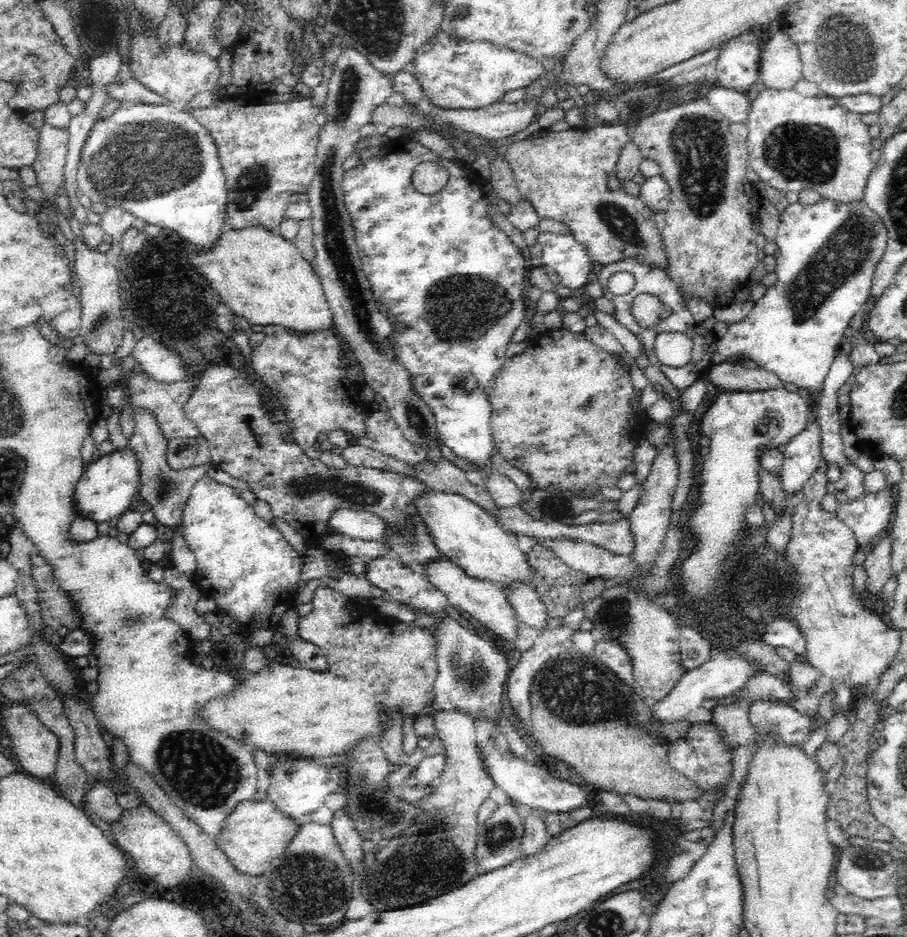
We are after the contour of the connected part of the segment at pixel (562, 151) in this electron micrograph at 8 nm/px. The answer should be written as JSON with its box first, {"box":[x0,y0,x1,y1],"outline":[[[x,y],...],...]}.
{"box":[506,123,669,275],"outline":[[[598,123],[590,129],[570,128],[559,132],[537,130],[530,138],[510,144],[506,159],[512,165],[519,193],[534,203],[538,216],[562,221],[570,227],[576,240],[588,245],[598,265],[631,260],[669,275],[661,216],[653,213],[639,196],[607,187],[608,173],[614,170],[628,144],[624,125],[617,123]]]}

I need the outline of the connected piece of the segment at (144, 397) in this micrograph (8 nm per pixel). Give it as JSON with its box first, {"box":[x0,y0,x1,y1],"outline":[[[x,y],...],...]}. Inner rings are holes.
{"box":[128,372,200,439],"outline":[[[133,372],[129,378],[128,393],[130,393],[130,405],[134,410],[140,410],[140,408],[146,408],[156,414],[158,423],[160,423],[160,429],[164,436],[169,439],[175,438],[198,438],[200,431],[194,424],[186,420],[182,408],[184,404],[188,402],[190,398],[190,386],[185,380],[178,380],[176,384],[164,384],[153,380],[145,373]]]}

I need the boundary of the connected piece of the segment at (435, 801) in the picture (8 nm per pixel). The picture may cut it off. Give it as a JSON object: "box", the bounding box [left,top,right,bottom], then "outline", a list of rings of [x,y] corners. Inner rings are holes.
{"box":[362,710,496,911],"outline":[[[452,710],[432,712],[432,715],[436,717],[436,736],[445,745],[446,764],[440,776],[442,782],[432,796],[417,803],[427,814],[419,817],[417,824],[402,837],[375,851],[376,861],[366,872],[362,896],[378,911],[422,904],[467,884],[481,874],[475,858],[476,833],[479,830],[477,808],[496,785],[484,772],[475,742],[475,720],[472,716]]]}

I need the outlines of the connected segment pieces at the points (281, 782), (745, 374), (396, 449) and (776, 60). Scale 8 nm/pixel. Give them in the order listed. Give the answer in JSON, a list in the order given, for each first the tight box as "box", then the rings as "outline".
[{"box":[266,756,341,822],"outline":[[[280,756],[278,764],[273,764],[269,771],[270,786],[266,800],[276,807],[282,815],[294,822],[308,819],[316,810],[324,805],[326,796],[337,791],[341,771],[336,766],[328,768],[321,764],[308,764],[306,760]]]},{"box":[706,359,784,392],"outline":[[[749,359],[744,364],[734,364],[727,360],[721,364],[713,364],[706,374],[709,381],[725,392],[758,391],[770,388],[782,388],[784,382],[776,375],[764,371]]]},{"box":[356,411,429,464],"outline":[[[381,411],[370,412],[365,431],[356,437],[356,444],[410,464],[421,463],[429,451],[424,445],[406,440],[397,423],[388,413]]]},{"box":[759,27,803,89],"outline":[[[781,27],[772,38],[763,45],[760,56],[760,76],[759,87],[768,89],[792,89],[793,84],[803,76],[803,62],[800,58],[800,51],[797,42],[786,33],[786,29]]]}]

